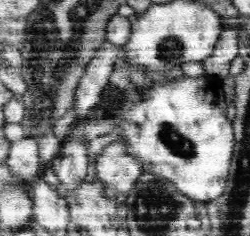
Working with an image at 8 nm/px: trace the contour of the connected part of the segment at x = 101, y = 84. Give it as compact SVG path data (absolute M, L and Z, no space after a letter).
M105 42L104 46L97 50L96 57L88 63L86 72L76 89L75 101L71 106L77 116L76 122L89 117L96 104L100 102L100 96L104 88L108 86L108 78L118 58L120 58L120 48Z

